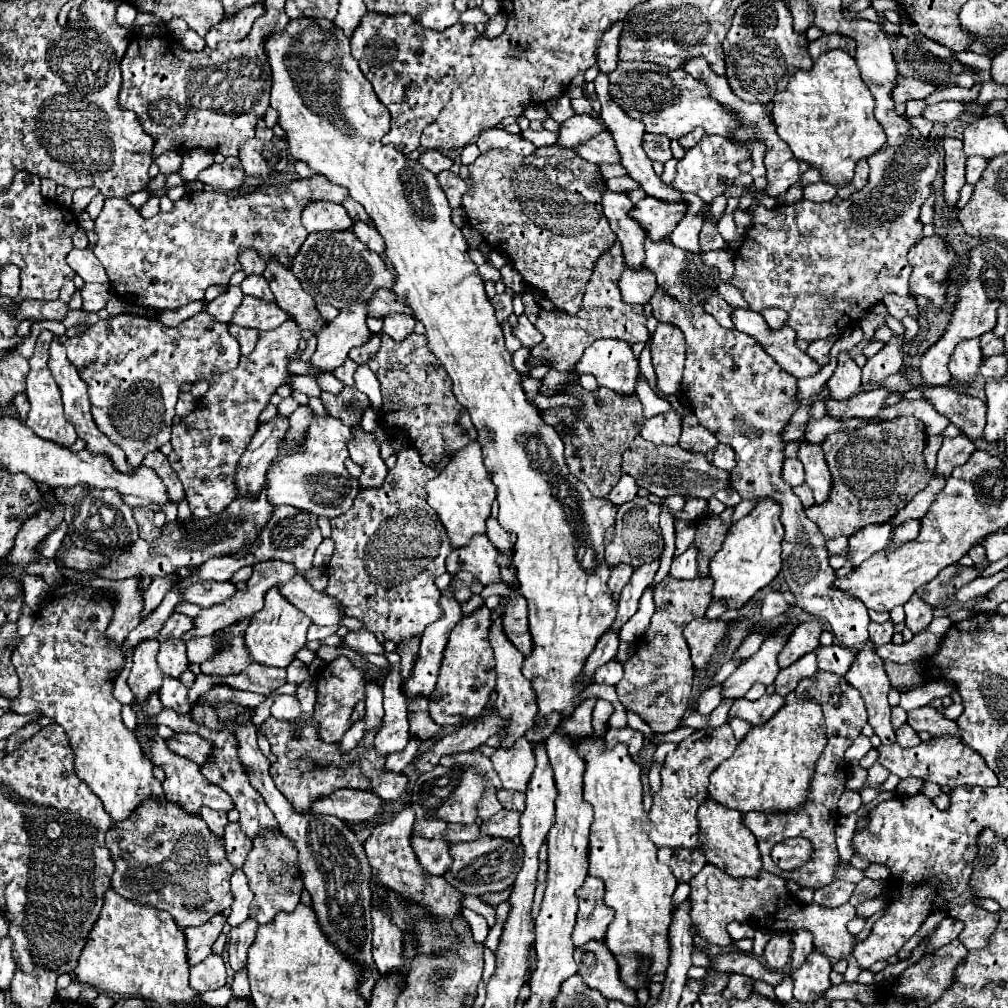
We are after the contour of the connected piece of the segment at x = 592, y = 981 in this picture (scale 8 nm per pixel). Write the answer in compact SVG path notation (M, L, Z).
M589 941L587 945L577 947L575 963L579 967L579 975L591 989L601 991L601 995L607 999L617 999L631 1007L637 1007L635 993L619 985L619 969L615 969L615 957L607 953L603 941Z

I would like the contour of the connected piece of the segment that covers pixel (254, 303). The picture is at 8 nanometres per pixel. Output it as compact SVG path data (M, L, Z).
M245 295L241 307L235 311L235 317L231 323L241 325L241 327L251 327L251 329L275 329L281 323L289 319L289 313L283 311L275 301L265 301L259 297Z

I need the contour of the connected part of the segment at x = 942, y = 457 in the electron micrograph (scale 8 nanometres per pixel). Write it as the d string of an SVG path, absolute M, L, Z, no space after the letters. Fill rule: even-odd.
M959 435L959 437L953 437L953 439L945 437L941 449L937 451L937 465L935 465L933 477L949 479L951 471L955 467L963 465L971 457L973 451L975 451L975 443L965 435Z

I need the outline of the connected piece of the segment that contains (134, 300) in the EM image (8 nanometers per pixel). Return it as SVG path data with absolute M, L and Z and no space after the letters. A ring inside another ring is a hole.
M315 175L309 179L297 179L289 185L269 185L259 187L247 197L227 195L223 191L195 191L187 193L175 203L171 213L157 213L151 219L143 219L141 213L125 199L105 199L105 207L95 219L95 233L99 237L95 257L103 263L107 277L121 299L127 299L131 305L153 307L153 309L177 309L191 301L199 301L205 295L205 289L211 285L229 285L231 275L241 267L237 253L241 247L253 247L261 253L263 259L269 255L277 257L283 265L291 265L291 257L299 251L299 245L305 241L308 232L303 230L301 209L309 201L333 201L343 203L349 197L347 189L327 181L327 177Z

